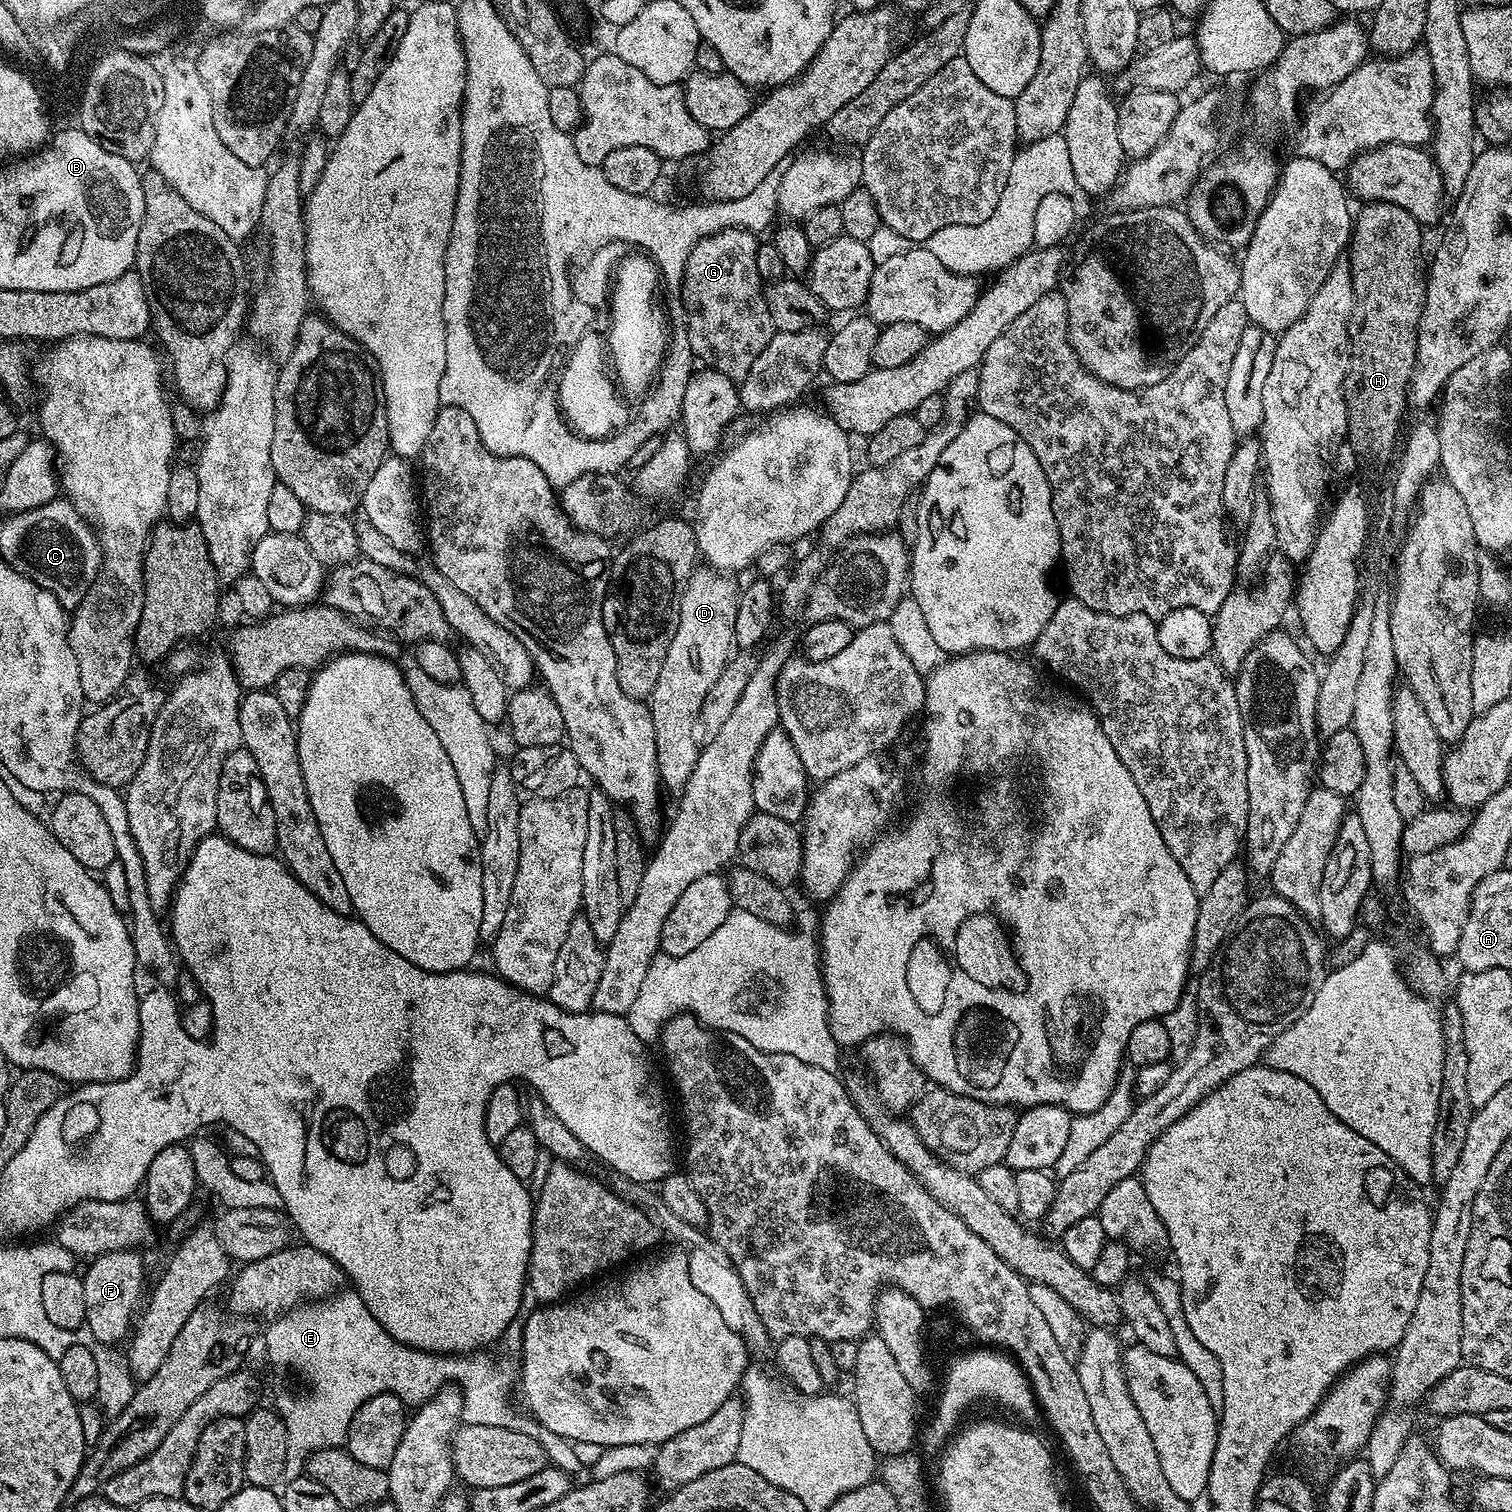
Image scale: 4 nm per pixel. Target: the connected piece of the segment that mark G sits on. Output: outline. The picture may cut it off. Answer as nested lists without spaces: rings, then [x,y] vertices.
[[[727,228],[721,232],[710,234],[706,238],[702,238],[690,250],[690,254],[686,258],[686,266],[684,267],[684,277],[680,279],[680,300],[684,303],[684,315],[688,321],[688,337],[690,338],[690,350],[693,357],[701,365],[718,370],[722,374],[726,374],[726,378],[741,382],[747,376],[750,366],[753,365],[754,360],[758,358],[762,350],[766,349],[766,344],[770,342],[774,329],[770,322],[770,310],[766,310],[766,298],[762,291],[762,281],[758,274],[758,246],[761,241],[758,239],[757,233],[747,232],[744,228]]]

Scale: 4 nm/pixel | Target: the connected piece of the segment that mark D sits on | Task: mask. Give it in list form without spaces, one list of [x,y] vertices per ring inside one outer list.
[[[700,566],[693,571],[691,578],[688,580],[688,589],[682,594],[682,606],[680,607],[680,621],[678,622],[678,630],[674,630],[674,642],[670,642],[670,650],[666,650],[666,658],[662,662],[662,671],[658,674],[658,682],[654,682],[654,690],[652,691],[652,695],[650,697],[650,711],[652,714],[652,721],[654,722],[654,742],[656,743],[656,765],[658,766],[658,774],[660,775],[660,782],[661,785],[665,789],[668,788],[670,791],[673,792],[673,794],[679,793],[683,788],[686,786],[686,782],[690,778],[690,774],[694,770],[694,766],[698,762],[698,758],[700,757],[700,750],[702,747],[701,741],[696,741],[696,728],[698,732],[698,725],[700,724],[700,711],[702,710],[702,702],[706,702],[706,694],[710,694],[710,686],[714,686],[714,682],[718,682],[718,674],[722,674],[722,670],[726,665],[728,665],[728,658],[729,656],[733,655],[734,652],[734,641],[732,639],[732,635],[734,634],[734,618],[736,617],[736,611],[738,610],[738,602],[740,601],[740,593],[738,591],[738,584],[735,584],[734,581],[732,581],[733,577],[731,575],[717,572],[714,568],[709,568],[707,566]]]

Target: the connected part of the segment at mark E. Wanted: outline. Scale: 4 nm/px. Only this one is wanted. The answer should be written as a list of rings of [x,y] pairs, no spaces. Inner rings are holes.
[[[354,1290],[337,1291],[335,1294],[327,1298],[316,1298],[311,1302],[305,1302],[297,1307],[292,1308],[288,1312],[285,1312],[273,1319],[272,1324],[268,1329],[263,1329],[262,1340],[264,1336],[264,1344],[268,1347],[268,1356],[277,1364],[280,1368],[293,1368],[298,1375],[304,1376],[306,1383],[312,1387],[312,1393],[309,1396],[284,1396],[280,1400],[278,1405],[278,1411],[280,1417],[284,1420],[286,1426],[286,1434],[288,1435],[288,1445],[286,1446],[286,1466],[284,1467],[284,1480],[290,1481],[294,1478],[298,1478],[305,1471],[306,1461],[313,1452],[322,1450],[323,1448],[338,1448],[341,1447],[348,1439],[348,1431],[350,1430],[350,1422],[354,1418],[354,1414],[363,1404],[370,1402],[370,1398],[374,1398],[378,1394],[394,1394],[399,1398],[405,1406],[419,1406],[425,1404],[430,1398],[434,1398],[434,1394],[441,1392],[443,1388],[449,1386],[457,1386],[461,1391],[464,1398],[464,1414],[462,1417],[465,1424],[477,1424],[478,1426],[506,1426],[512,1428],[516,1432],[527,1432],[530,1428],[530,1420],[527,1415],[518,1413],[512,1409],[512,1396],[514,1400],[514,1393],[517,1391],[520,1383],[520,1371],[522,1370],[522,1354],[524,1353],[524,1321],[525,1317],[520,1314],[513,1315],[510,1326],[506,1326],[506,1330],[500,1333],[499,1340],[495,1344],[474,1352],[467,1354],[437,1354],[434,1352],[423,1352],[417,1348],[411,1348],[406,1346],[402,1342],[398,1342],[389,1334],[386,1329],[379,1324],[374,1318],[374,1314],[370,1314],[370,1310],[366,1310],[366,1306],[362,1302],[362,1298]]]

